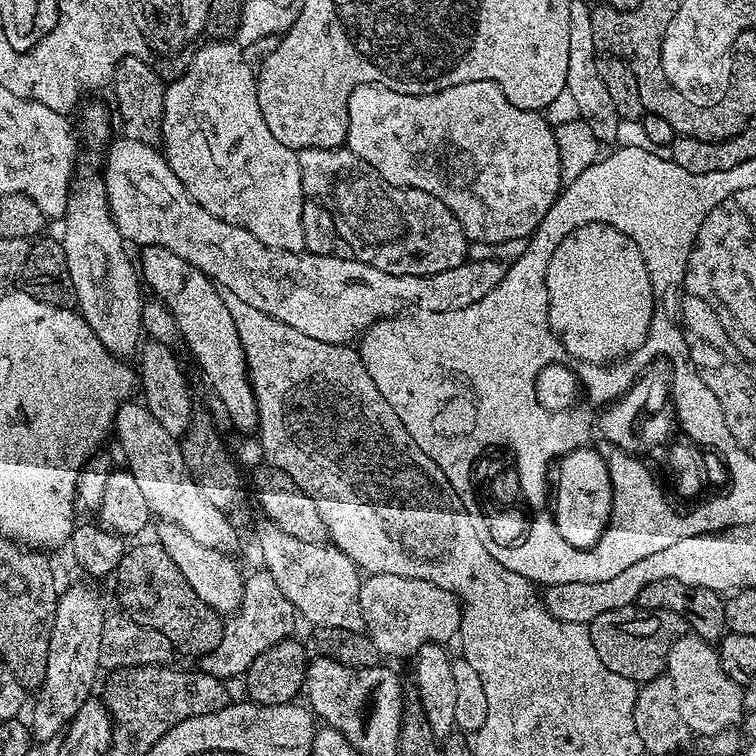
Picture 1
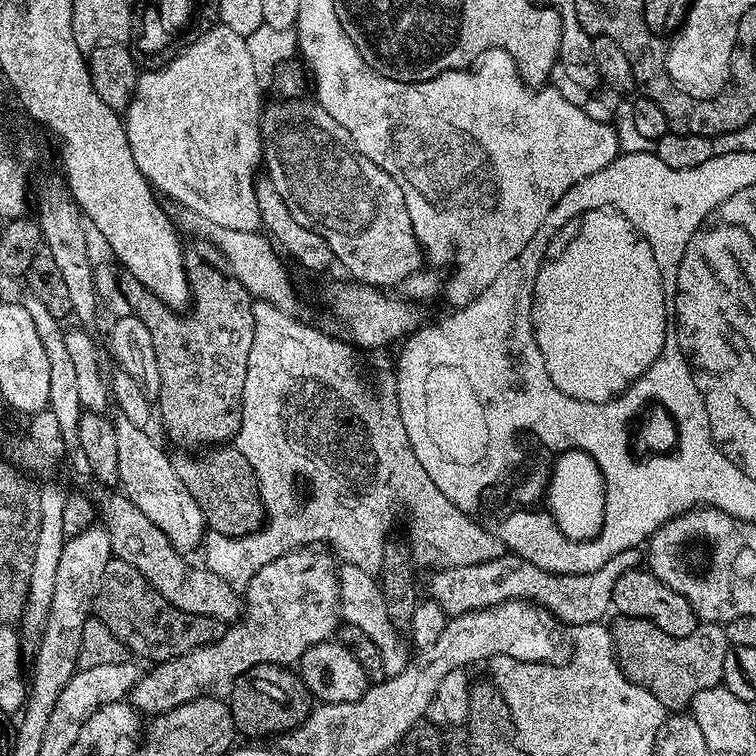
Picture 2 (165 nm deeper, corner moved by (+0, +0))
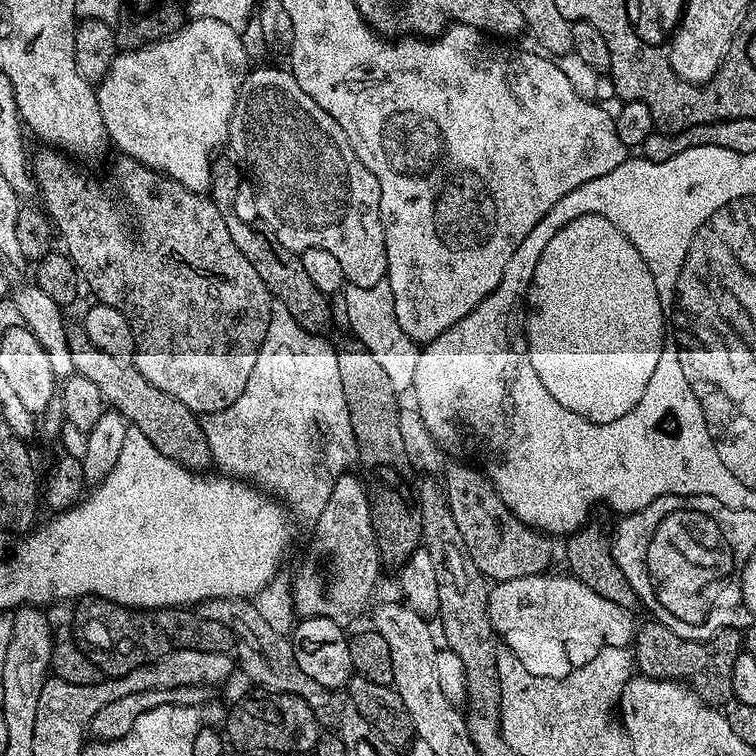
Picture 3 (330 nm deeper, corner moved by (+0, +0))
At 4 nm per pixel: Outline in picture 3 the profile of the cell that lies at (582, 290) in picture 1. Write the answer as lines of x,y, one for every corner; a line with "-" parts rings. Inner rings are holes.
586,214
572,219
562,230
555,232
554,236
546,244
545,249
542,250
542,254
539,255
538,265
535,266
531,278
531,286
528,288
525,336
531,366
533,366
534,372
538,374
538,380
562,406
567,408
568,412
576,413
592,424
605,424
606,422
622,419
641,400
642,394
646,392
646,385
650,382
651,375
657,369
658,359
661,357
664,346
664,311
662,310
661,299
658,298
654,276
651,274
645,259
642,258
642,254
638,253
634,244
604,215

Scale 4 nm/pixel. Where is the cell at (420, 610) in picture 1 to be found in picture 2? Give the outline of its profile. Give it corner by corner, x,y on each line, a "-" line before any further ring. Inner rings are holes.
631,548
612,556
606,566
598,566
598,570
590,574
554,574
534,566
534,562
526,562
526,558
505,554
490,562
478,562
474,566
439,569
433,575
437,576
433,578
427,595
436,600
438,606
442,606
449,618
483,608
496,608
507,600
529,600
531,604
545,608
561,625
599,624
612,608
614,582
618,582
624,572
641,567
641,564
641,549

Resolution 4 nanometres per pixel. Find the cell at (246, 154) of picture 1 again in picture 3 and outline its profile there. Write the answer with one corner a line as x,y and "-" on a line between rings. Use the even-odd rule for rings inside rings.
197,16
165,40
150,42
133,52
121,51
112,59
106,78
102,78
96,88
98,110
102,110
107,139
111,143
113,140
123,155
161,172
186,186
186,190
207,193
212,182
214,153
225,147
240,87
250,71
244,39
241,33
230,30
226,22

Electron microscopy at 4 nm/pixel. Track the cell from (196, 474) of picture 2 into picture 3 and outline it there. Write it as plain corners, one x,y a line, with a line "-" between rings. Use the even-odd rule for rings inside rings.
69,323
66,328
66,342
72,351
75,375
90,378
98,390
102,390
105,401
115,411
123,412
124,419
129,421
131,427
142,430
150,442
166,458
178,462
183,468
204,470
212,464
210,446
204,437
204,428
198,419
197,413
190,411
178,398
158,390
158,386
150,386
146,378
136,368
135,363
125,362
117,356
106,354
106,350
96,348
90,342
83,323
-
128,363
128,364
124,364

